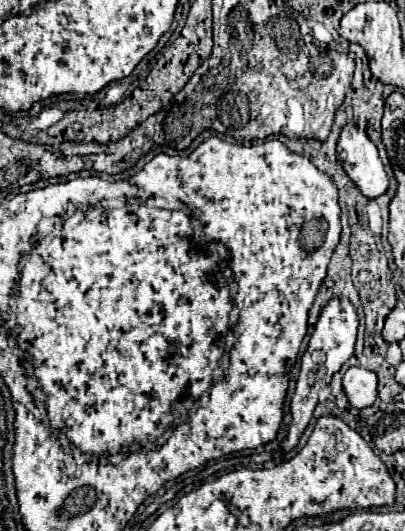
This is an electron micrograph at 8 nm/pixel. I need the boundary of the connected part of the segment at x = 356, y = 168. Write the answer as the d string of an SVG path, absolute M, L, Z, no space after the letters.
M347 123L341 131L337 161L365 197L375 199L387 191L389 177L377 155L377 147L371 143L367 133L353 123Z

